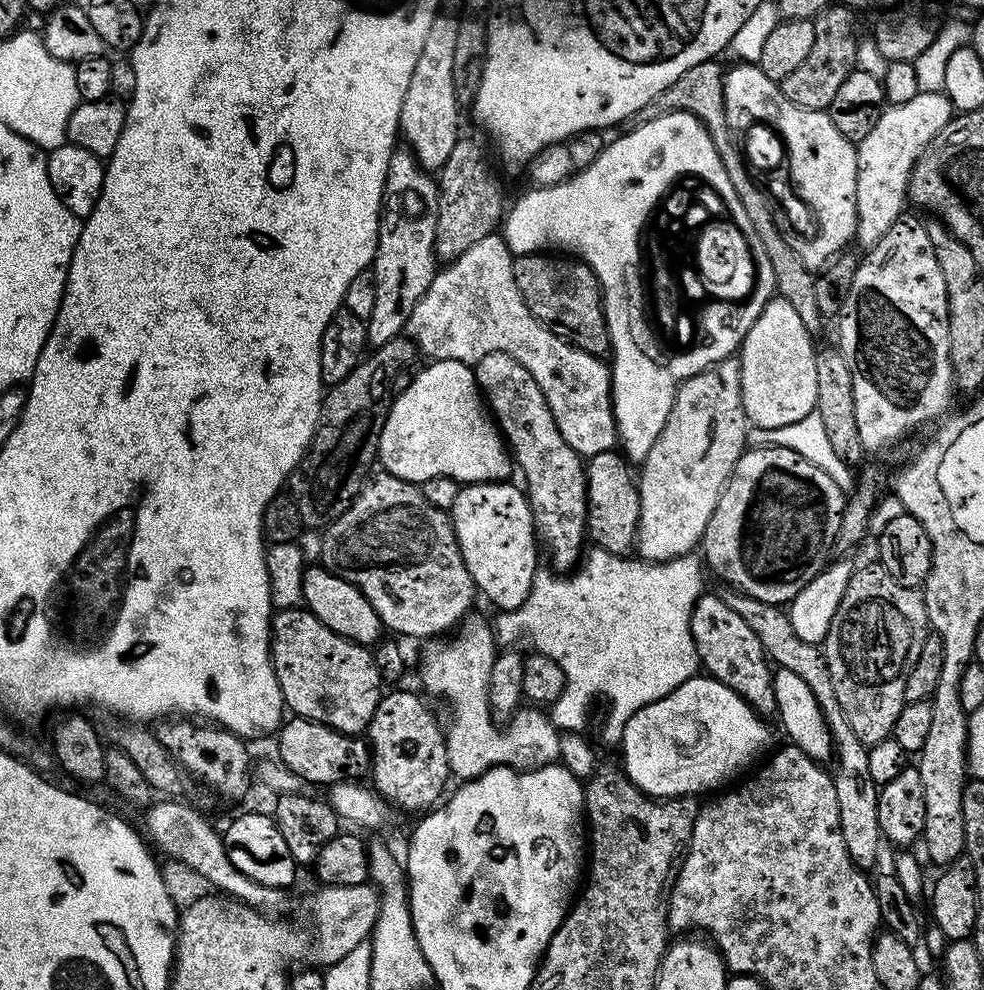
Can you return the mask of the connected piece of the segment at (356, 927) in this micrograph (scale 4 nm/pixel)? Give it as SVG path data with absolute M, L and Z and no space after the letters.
M365 882L358 886L342 886L341 884L329 884L317 887L312 901L308 904L308 916L312 919L312 936L320 948L310 949L304 944L300 950L308 953L310 959L316 964L327 966L346 958L358 942L369 939L372 935L372 927L376 925L378 910L380 909L379 891L371 883Z

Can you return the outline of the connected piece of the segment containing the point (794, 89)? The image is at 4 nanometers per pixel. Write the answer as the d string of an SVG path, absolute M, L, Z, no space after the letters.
M833 6L825 8L819 16L815 17L814 46L809 56L787 78L779 81L779 95L794 102L800 108L819 112L827 110L830 102L834 102L834 94L838 91L838 86L846 82L846 78L856 67L855 50L858 37L856 16L857 13L849 7Z

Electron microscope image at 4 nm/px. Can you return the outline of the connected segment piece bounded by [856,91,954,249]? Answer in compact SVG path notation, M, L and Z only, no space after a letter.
M943 91L936 93L920 92L910 102L902 102L885 107L884 113L874 122L874 130L859 141L856 157L858 158L858 190L856 191L856 209L858 222L856 224L856 240L864 243L865 249L873 248L880 241L882 234L890 230L895 220L899 220L905 211L904 204L908 200L908 179L912 167L918 157L928 149L928 144L938 133L952 121L954 109Z

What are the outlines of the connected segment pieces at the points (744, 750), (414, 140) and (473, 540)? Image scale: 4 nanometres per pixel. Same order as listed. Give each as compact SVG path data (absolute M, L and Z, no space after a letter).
M707 674L691 676L653 704L640 707L626 722L620 741L631 785L649 798L688 796L728 780L760 752L768 732L755 708L732 687Z
M437 12L434 22L430 22L430 31L426 34L426 42L422 46L422 54L418 54L418 62L414 62L414 74L410 74L410 86L406 86L406 98L402 98L402 114L400 115L399 135L406 143L407 151L411 152L421 168L429 173L439 173L441 166L450 158L450 150L454 150L456 141L461 139L460 112L462 106L457 103L454 94L454 49L458 39L458 26L461 17L452 12Z
M512 482L466 484L458 490L458 498L454 498L450 519L477 593L484 595L496 610L520 608L530 594L538 571L538 537L527 495L521 489L519 492Z

